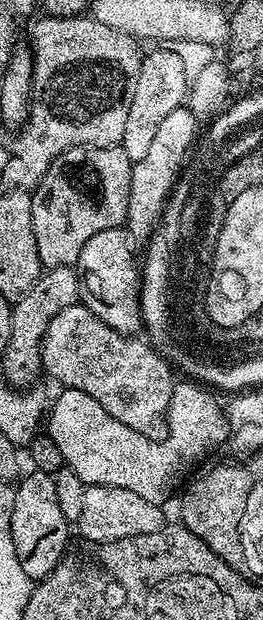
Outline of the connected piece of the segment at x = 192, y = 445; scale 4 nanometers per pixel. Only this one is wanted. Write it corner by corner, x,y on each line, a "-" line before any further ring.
179,381
175,384
172,395
170,396
170,406
166,408
166,424
165,424
165,433
166,438
163,441
154,441
153,436
147,435
146,433
141,433
136,431
132,427
128,427
124,423
120,423
120,419
116,419
112,415
108,415
108,411
104,411
104,407
100,407
100,403
96,403
96,399
92,399
92,395
88,395
84,391
76,391
75,389
63,388
61,390
62,394
58,398
53,398
52,404
48,409
48,418
50,417
50,422
47,423
45,432
52,439
52,443
56,443
56,447
60,447
60,455
62,456
63,462
70,468
72,471
76,471
76,475
80,475
80,479
87,485
115,485
116,487
124,487
126,491
136,491
136,495
140,495
140,499
148,499
148,503
153,505
162,505
166,503
166,500
170,497
170,492
177,487
178,484
182,481
182,476
201,459
205,453
210,453
213,451
217,445
222,445
225,441
229,442
232,437
232,426
231,418
228,416
227,410
224,408
224,405
221,405
216,398
213,397
211,390
207,388
205,384
196,382
196,381

